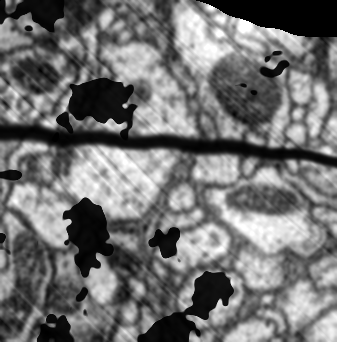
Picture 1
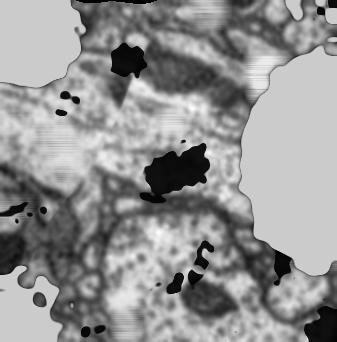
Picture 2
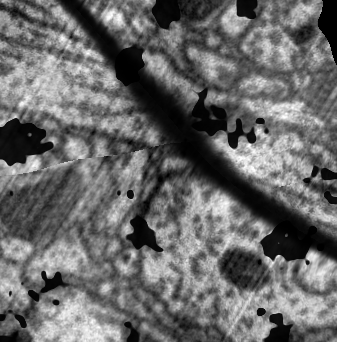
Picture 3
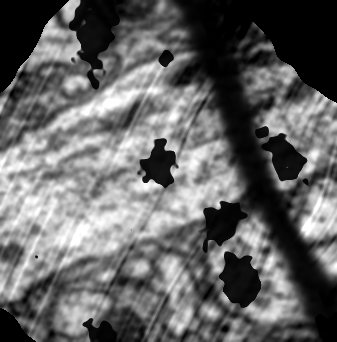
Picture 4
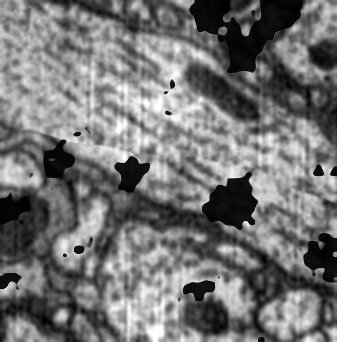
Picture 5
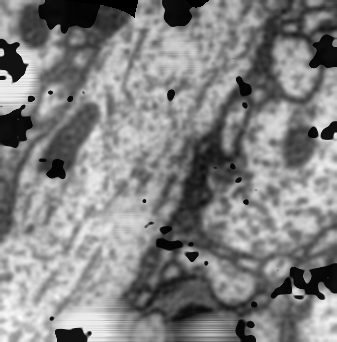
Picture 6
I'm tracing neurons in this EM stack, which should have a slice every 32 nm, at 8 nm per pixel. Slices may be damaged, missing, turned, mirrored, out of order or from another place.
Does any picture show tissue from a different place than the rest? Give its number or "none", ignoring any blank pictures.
1

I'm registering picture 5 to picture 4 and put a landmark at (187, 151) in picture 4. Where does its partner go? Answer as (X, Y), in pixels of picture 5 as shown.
(151, 134)

